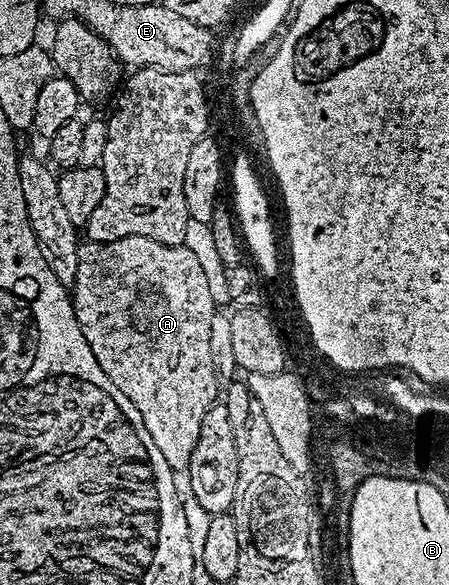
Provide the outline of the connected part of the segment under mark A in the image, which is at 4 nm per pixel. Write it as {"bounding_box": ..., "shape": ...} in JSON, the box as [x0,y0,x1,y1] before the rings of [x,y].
{"bounding_box":[70,237,218,473],"shape":[[[122,237],[118,241],[109,243],[94,243],[91,241],[81,242],[78,249],[78,273],[74,285],[70,289],[72,297],[72,308],[78,317],[78,325],[82,329],[82,337],[86,337],[86,345],[98,357],[98,365],[102,365],[102,373],[134,401],[134,409],[142,413],[142,422],[146,424],[146,429],[150,437],[154,437],[154,445],[158,445],[158,450],[162,452],[162,457],[166,457],[166,465],[170,465],[173,472],[180,473],[187,468],[190,461],[190,453],[194,453],[194,445],[198,441],[198,429],[202,429],[202,417],[217,402],[216,385],[218,378],[214,371],[213,359],[210,358],[210,321],[218,312],[216,303],[210,297],[210,288],[206,281],[206,276],[202,274],[202,269],[198,266],[198,260],[190,249],[175,247],[174,245],[162,245],[158,241],[150,241],[150,237]]]}

